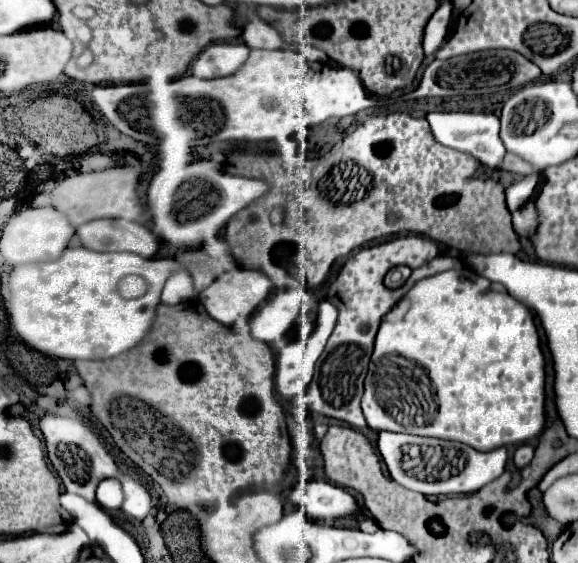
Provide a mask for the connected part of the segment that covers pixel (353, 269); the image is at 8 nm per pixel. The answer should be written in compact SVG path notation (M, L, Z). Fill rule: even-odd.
M404 235L390 241L392 243L384 241L354 253L340 269L336 281L330 285L328 301L332 301L340 313L338 325L336 325L336 331L332 333L332 339L328 339L328 347L324 349L324 355L320 355L320 363L316 363L316 375L308 389L310 411L346 421L354 429L368 427L360 409L360 397L364 393L364 377L368 371L370 355L374 351L374 339L376 339L378 327L382 323L382 317L408 293L408 285L392 291L384 287L382 279L392 267L398 267L398 265L406 265L414 269L410 275L410 279L414 281L460 267L458 259L448 255L438 255L440 247L432 239L418 237L418 235Z

